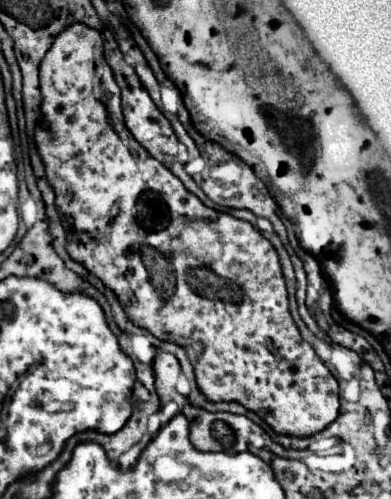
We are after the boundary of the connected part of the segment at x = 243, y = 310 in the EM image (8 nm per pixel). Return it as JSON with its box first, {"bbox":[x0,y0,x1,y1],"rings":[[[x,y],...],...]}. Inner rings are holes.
{"bbox":[35,23,339,437],"rings":[[[75,23],[57,35],[53,47],[39,66],[43,123],[37,127],[35,143],[45,163],[47,179],[57,195],[57,207],[63,215],[69,239],[69,255],[75,261],[81,261],[93,275],[103,279],[111,291],[117,293],[135,325],[151,331],[163,341],[185,347],[195,375],[199,375],[197,385],[207,399],[237,401],[249,411],[267,413],[265,423],[281,435],[309,437],[325,429],[339,415],[339,385],[313,347],[301,345],[303,339],[289,313],[287,287],[273,245],[251,223],[205,207],[139,143],[131,141],[129,149],[119,139],[109,125],[105,103],[93,97],[95,53],[103,53],[101,33]],[[73,201],[77,203],[77,215],[71,213]],[[195,219],[207,221],[219,233],[223,251],[219,251],[217,257],[191,257],[191,251],[183,251],[179,233],[187,221]]]}

